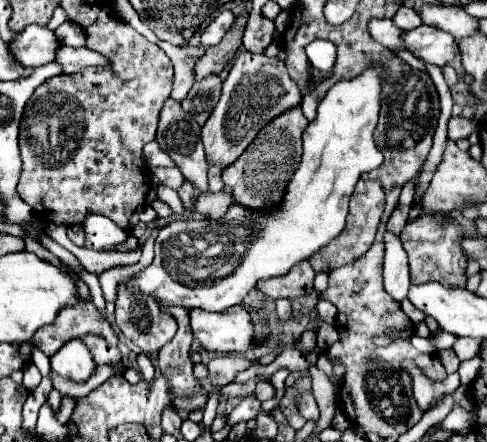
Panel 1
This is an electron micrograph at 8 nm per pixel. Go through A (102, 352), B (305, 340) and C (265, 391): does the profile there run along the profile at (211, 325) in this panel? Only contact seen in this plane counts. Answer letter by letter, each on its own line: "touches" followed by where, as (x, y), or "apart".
A: apart
B: apart
C: apart

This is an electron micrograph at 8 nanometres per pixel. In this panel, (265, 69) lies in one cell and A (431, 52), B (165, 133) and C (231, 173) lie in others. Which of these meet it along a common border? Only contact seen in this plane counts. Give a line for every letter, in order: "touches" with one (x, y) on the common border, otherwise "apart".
A: apart
B: touches (203, 145)
C: touches (257, 133)

